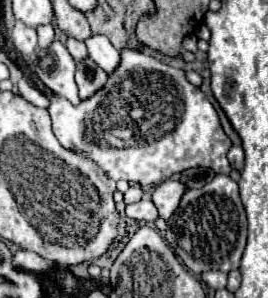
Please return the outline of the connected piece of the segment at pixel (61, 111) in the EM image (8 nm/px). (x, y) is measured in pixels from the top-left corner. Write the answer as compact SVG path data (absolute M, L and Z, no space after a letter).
M120 49L120 65L108 75L106 85L98 89L92 97L82 99L80 105L72 105L68 99L54 95L50 99L48 113L52 117L52 129L60 145L88 155L114 181L126 179L142 187L156 187L168 177L194 167L212 169L214 173L222 175L230 173L230 165L226 159L230 139L222 131L218 113L200 91L200 87L194 87L186 79L186 73L182 69L170 67L156 57L134 49Z

